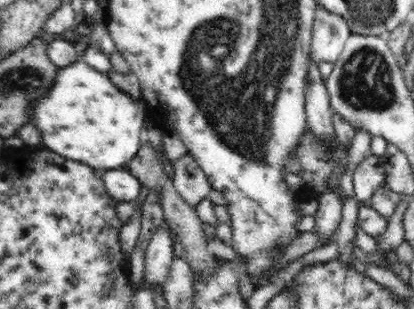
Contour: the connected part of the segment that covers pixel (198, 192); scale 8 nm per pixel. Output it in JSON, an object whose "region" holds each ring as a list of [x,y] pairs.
{"region":[[[190,154],[187,156],[179,157],[173,165],[173,180],[172,185],[179,194],[184,204],[191,205],[196,208],[196,204],[202,201],[211,192],[212,187],[205,175],[205,172],[198,166],[196,158]]]}

